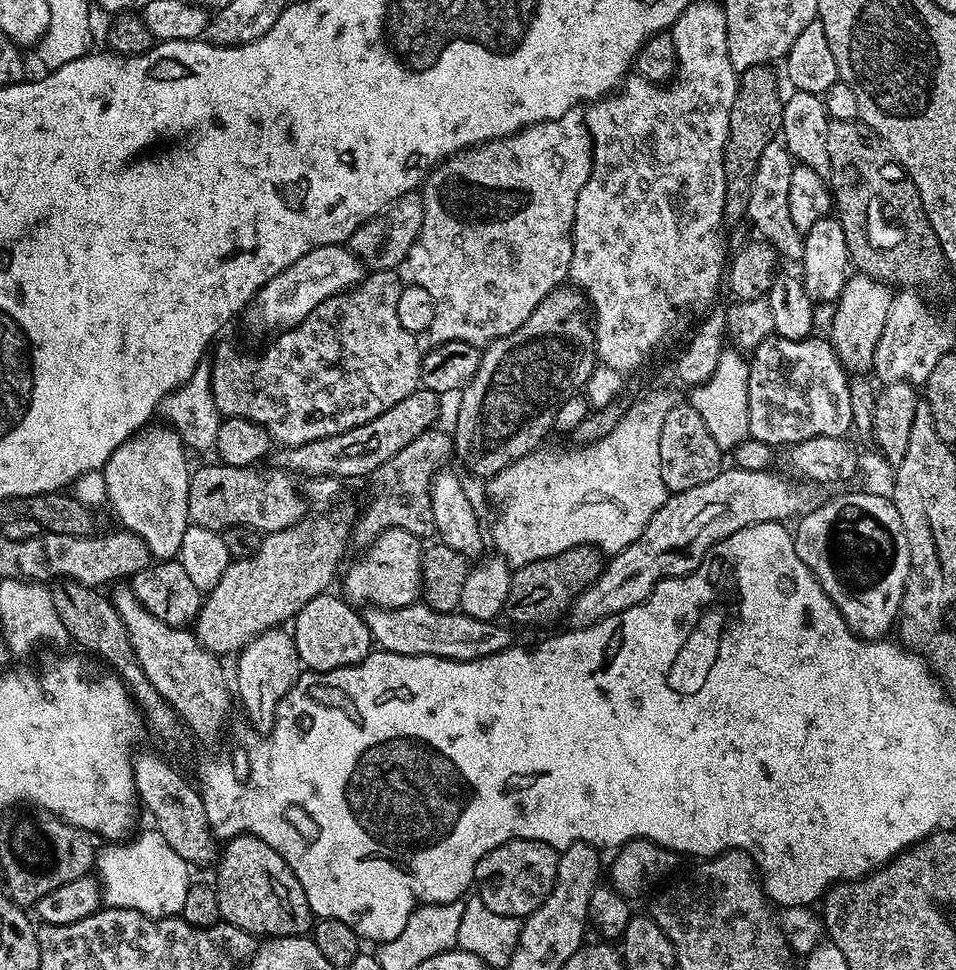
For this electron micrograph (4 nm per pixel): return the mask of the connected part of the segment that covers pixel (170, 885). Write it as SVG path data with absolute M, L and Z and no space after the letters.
M155 830L133 835L123 842L108 842L96 853L94 865L102 900L109 908L136 910L152 920L179 916L186 902L190 883L190 865L174 852L173 847Z

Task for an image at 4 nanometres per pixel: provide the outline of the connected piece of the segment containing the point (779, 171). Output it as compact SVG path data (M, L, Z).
M779 139L772 140L762 158L758 158L758 170L750 190L750 206L747 219L757 228L759 235L776 249L781 257L796 262L804 259L804 237L790 219L790 174L794 167L794 157L788 153Z

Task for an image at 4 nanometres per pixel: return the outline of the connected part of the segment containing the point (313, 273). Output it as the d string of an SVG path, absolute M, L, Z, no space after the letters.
M327 244L311 248L298 262L286 266L270 282L259 288L256 296L248 303L242 313L242 321L253 332L260 336L263 332L275 333L277 330L294 328L303 322L316 307L326 298L338 295L339 292L349 292L356 287L366 275L364 263L360 257L352 253L352 249L344 244Z

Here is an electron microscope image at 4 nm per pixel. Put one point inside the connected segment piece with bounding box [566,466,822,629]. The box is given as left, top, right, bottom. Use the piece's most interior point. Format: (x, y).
(678, 538)

